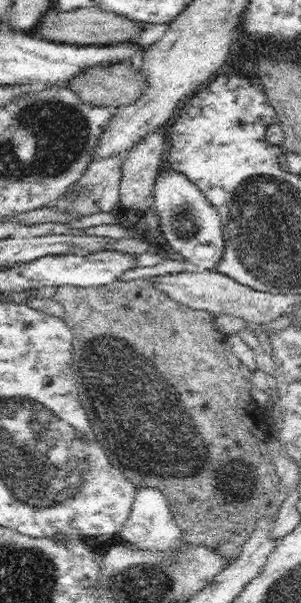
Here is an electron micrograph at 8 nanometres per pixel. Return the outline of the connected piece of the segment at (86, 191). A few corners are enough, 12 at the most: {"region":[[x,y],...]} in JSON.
{"region":[[121,157],[93,160],[53,202],[80,217],[119,208]]}

